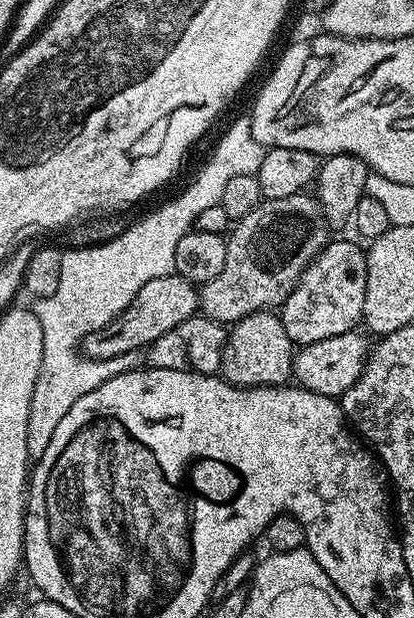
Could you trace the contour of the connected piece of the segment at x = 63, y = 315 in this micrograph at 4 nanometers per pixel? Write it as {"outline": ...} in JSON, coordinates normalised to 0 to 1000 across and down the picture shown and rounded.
{"outline":[[[587,189],[553,201],[519,246],[502,254],[500,265],[425,322],[389,330],[348,354],[331,356],[309,374],[292,375],[280,387],[242,400],[152,406],[138,474],[92,485],[80,497],[89,519],[99,519],[104,589],[80,629],[70,665],[70,744],[92,746],[109,733],[118,712],[128,709],[128,694],[138,694],[147,675],[176,662],[176,649],[205,642],[205,636],[329,592],[324,573],[261,581],[210,579],[193,568],[200,547],[275,519],[326,485],[341,461],[420,440],[428,390],[437,390],[437,383],[447,383],[473,366],[481,346],[507,333],[534,330],[534,312],[543,312],[543,298],[560,286],[616,283],[623,278],[638,243],[611,222],[604,191]]]}

